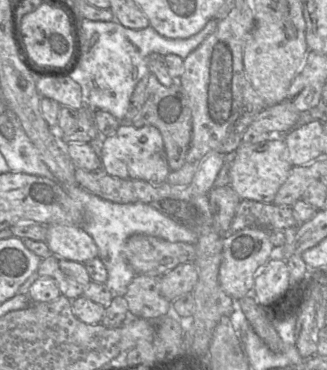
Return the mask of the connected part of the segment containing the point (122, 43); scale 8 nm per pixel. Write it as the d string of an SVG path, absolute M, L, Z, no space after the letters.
M79 18L81 58L79 66L84 72L88 87L88 107L112 114L121 123L129 107L130 98L137 83L148 73L148 56L156 52L162 55L176 54L185 59L217 27L218 20L211 19L197 34L186 38L166 38L152 26L143 29L130 29L116 20L92 21Z

